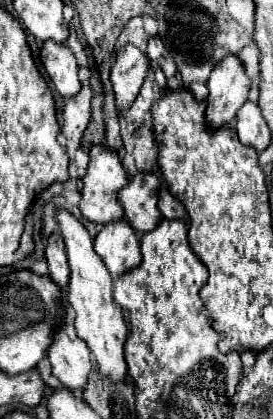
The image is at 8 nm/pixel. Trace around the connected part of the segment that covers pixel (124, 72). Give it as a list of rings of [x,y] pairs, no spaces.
[[[125,45],[117,51],[117,61],[111,67],[111,83],[119,111],[125,111],[133,105],[143,85],[147,69],[149,59],[137,47]]]

